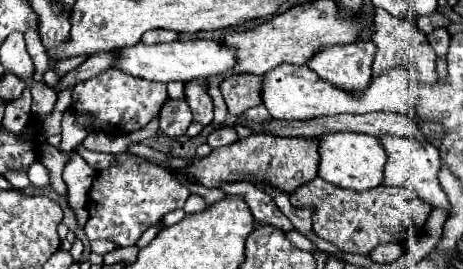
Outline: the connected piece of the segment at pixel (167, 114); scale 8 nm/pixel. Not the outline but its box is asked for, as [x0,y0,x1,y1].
[160,100,192,138]

